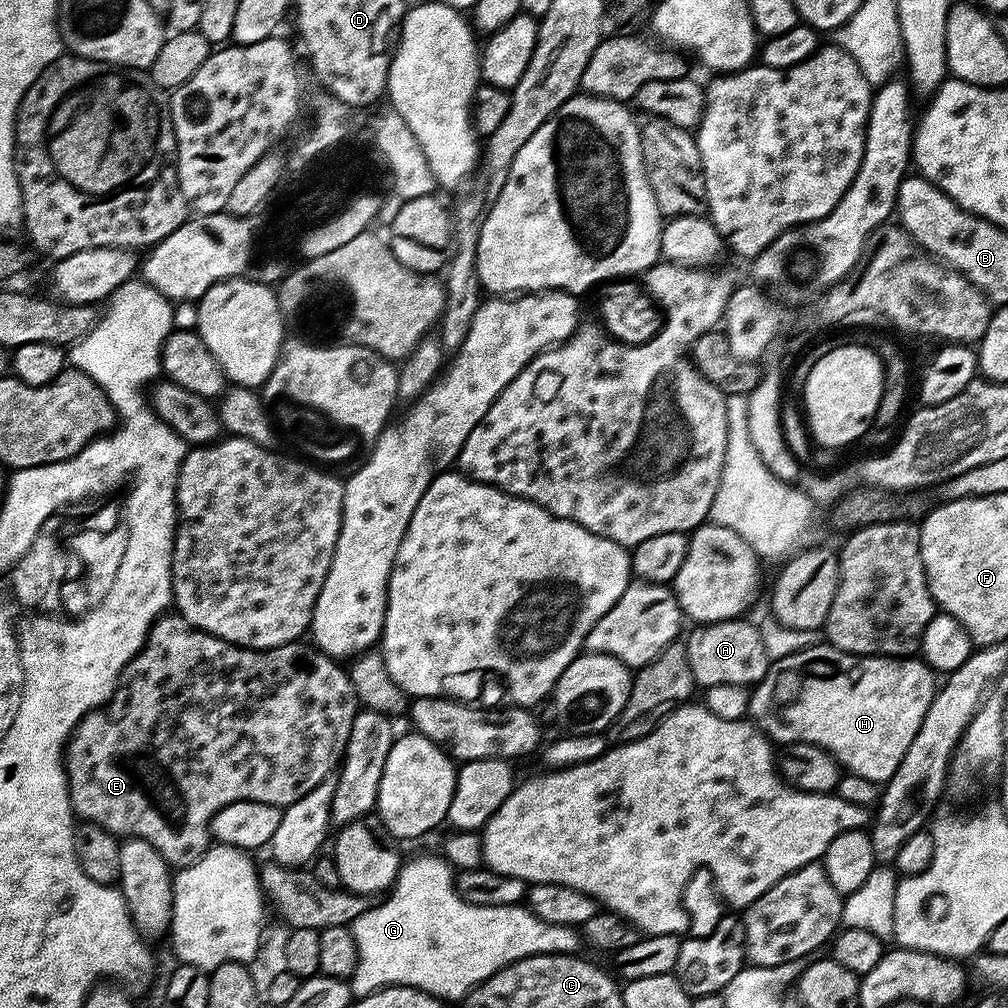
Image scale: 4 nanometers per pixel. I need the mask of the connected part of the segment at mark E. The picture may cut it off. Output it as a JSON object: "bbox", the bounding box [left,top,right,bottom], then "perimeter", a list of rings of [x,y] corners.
{"bbox":[64,614,358,869],"perimeter":[[[165,614],[148,631],[142,650],[124,667],[112,699],[102,708],[85,714],[72,731],[64,754],[64,763],[68,770],[68,793],[73,813],[81,821],[102,826],[117,838],[145,840],[162,854],[164,861],[173,869],[189,868],[193,862],[209,847],[210,825],[214,814],[230,802],[253,800],[259,804],[279,804],[287,806],[298,802],[302,794],[310,794],[314,786],[337,771],[344,759],[346,742],[350,738],[350,726],[358,711],[356,691],[347,671],[339,668],[337,661],[321,652],[308,642],[283,644],[277,648],[239,648],[214,634],[206,634],[178,614]]]}

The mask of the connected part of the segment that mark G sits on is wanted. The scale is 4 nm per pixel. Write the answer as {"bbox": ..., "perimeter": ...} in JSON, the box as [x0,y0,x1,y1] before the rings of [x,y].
{"bbox":[350,856,582,1002],"perimeter":[[[416,856],[409,864],[407,861],[391,894],[381,899],[376,908],[354,918],[350,927],[354,942],[358,942],[358,966],[350,977],[353,997],[369,996],[381,988],[417,988],[437,1000],[460,1002],[477,984],[486,982],[486,978],[498,974],[507,964],[531,956],[572,954],[581,946],[582,936],[577,929],[542,922],[527,906],[478,906],[464,901],[456,892],[453,865],[447,859],[439,859]]]}

